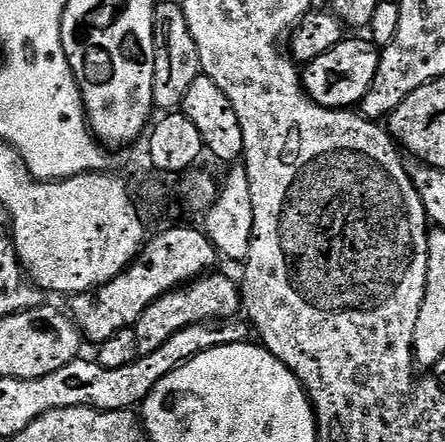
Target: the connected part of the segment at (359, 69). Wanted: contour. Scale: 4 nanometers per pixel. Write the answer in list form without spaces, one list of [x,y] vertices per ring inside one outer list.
[[[369,37],[343,38],[340,44],[336,44],[336,48],[324,52],[324,56],[316,56],[316,60],[301,67],[302,87],[305,88],[306,95],[316,105],[329,110],[357,107],[364,95],[370,91],[370,87],[374,85],[379,53],[379,47],[375,46]]]

